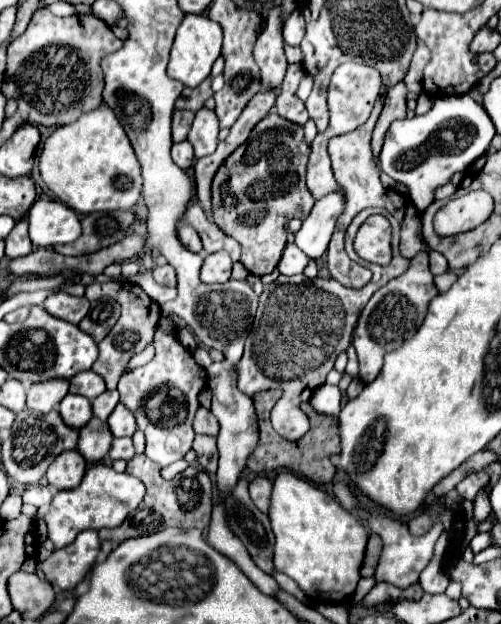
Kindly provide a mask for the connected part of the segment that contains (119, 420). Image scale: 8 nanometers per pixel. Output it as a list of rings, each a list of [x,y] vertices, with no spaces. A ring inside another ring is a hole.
[[[117,404],[113,414],[107,418],[107,424],[113,432],[115,438],[119,436],[133,436],[137,426],[135,426],[135,418],[131,416],[131,412],[127,412],[127,408],[123,408],[123,404]]]

